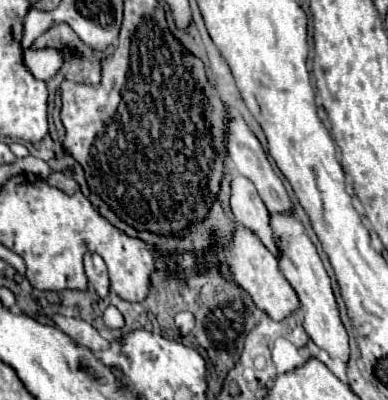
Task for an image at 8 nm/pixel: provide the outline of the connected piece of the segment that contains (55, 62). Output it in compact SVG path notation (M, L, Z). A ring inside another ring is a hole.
M27 48L23 62L35 78L41 78L41 74L55 74L61 68L61 54L53 48L43 48L43 50Z

